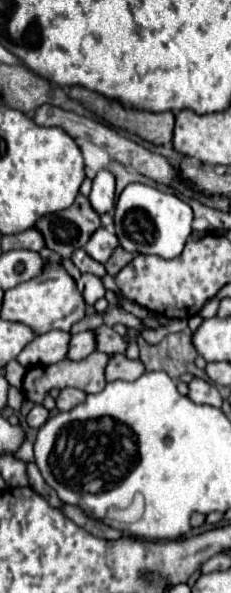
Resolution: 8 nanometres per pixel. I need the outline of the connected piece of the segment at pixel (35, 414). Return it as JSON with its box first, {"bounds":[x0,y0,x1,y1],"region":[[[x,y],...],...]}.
{"bounds":[27,406,49,428],"region":[[[35,406],[27,416],[27,424],[33,428],[41,428],[47,418],[49,418],[49,410],[45,406]]]}

